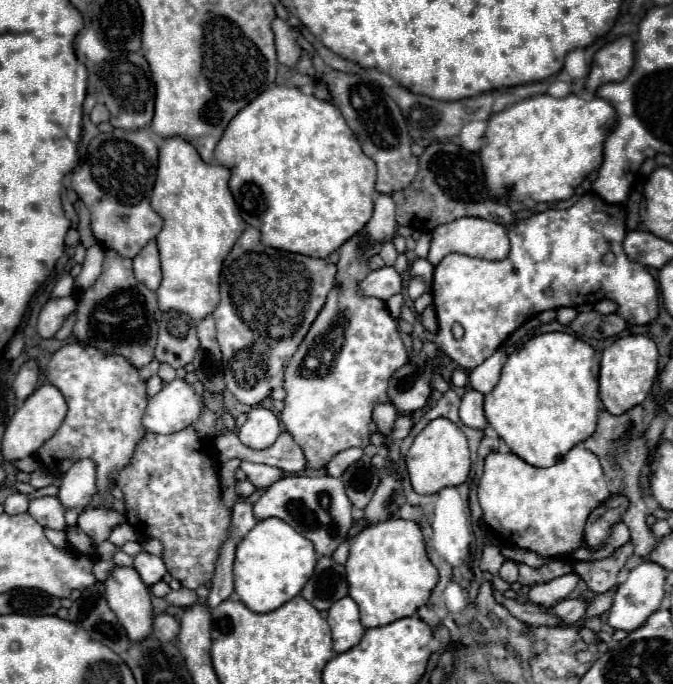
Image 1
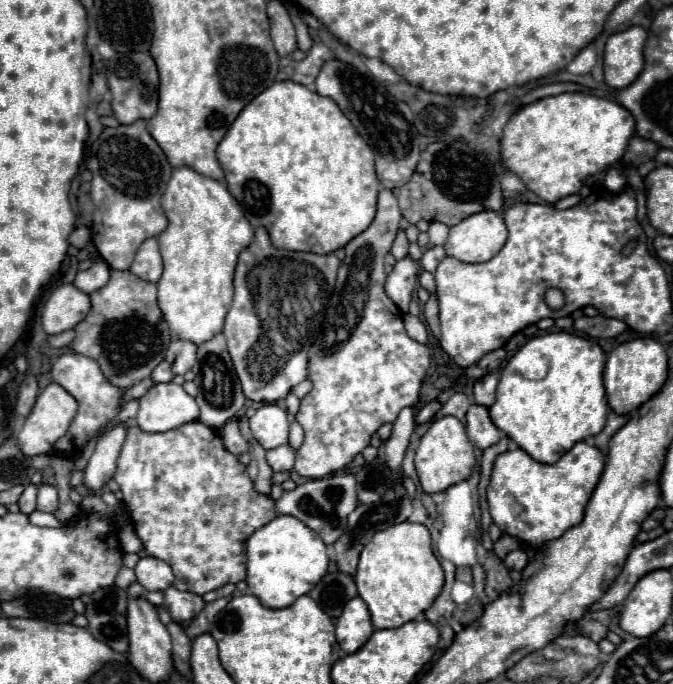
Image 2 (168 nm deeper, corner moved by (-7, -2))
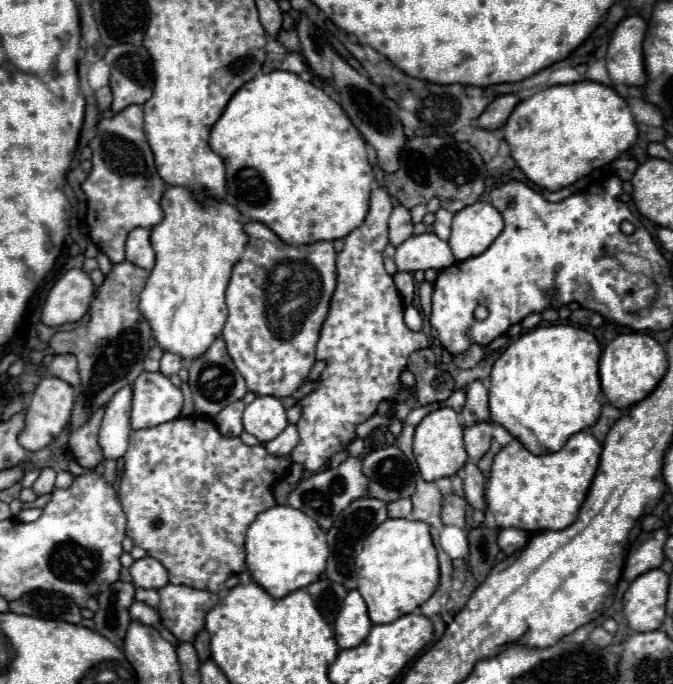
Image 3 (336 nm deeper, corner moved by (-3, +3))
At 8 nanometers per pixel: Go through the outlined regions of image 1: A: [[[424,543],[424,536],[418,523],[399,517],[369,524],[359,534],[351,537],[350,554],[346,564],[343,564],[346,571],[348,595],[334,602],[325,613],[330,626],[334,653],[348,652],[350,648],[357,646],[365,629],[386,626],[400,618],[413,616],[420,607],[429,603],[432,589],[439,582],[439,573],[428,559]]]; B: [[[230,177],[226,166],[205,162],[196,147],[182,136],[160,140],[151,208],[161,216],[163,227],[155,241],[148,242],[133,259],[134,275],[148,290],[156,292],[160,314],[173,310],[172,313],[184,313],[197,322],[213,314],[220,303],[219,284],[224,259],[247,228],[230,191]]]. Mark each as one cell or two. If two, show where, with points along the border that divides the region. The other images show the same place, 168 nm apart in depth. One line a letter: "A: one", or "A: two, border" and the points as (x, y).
A: two, border (349, 594), (349, 597), (357, 606), (359, 621), (364, 629)
B: two, border (155, 240), (162, 274), (156, 291)

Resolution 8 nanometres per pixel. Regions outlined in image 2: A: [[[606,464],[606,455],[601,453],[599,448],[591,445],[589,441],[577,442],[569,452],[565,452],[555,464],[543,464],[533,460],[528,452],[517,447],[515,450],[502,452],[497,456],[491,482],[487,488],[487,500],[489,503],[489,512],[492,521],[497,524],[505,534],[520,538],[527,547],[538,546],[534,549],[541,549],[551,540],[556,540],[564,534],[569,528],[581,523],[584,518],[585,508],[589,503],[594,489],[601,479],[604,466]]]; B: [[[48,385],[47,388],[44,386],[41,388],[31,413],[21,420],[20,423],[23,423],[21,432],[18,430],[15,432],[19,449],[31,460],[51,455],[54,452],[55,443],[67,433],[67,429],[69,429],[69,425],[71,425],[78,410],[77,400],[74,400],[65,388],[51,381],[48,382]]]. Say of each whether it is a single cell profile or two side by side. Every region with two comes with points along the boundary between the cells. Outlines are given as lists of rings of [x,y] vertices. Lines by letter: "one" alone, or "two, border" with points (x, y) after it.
A: one
B: one

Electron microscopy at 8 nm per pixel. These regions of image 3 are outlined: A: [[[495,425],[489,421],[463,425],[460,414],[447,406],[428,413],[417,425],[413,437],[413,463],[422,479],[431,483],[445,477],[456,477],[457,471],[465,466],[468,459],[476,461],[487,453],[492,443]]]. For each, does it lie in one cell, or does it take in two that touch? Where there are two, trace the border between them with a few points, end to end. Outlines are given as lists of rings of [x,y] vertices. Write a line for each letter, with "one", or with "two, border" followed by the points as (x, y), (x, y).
A: two, border (463, 425), (463, 441), (469, 458)

